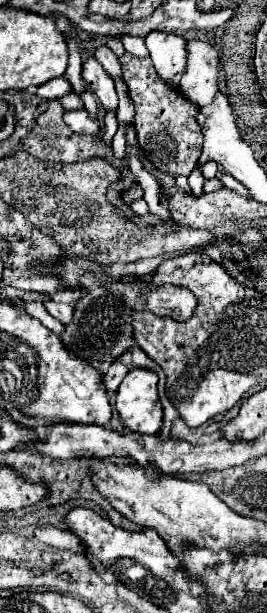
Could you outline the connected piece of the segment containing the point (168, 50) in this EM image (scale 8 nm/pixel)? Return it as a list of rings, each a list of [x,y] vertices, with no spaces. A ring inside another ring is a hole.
[[[152,32],[144,40],[160,78],[172,86],[178,86],[186,66],[186,40],[168,32]]]

